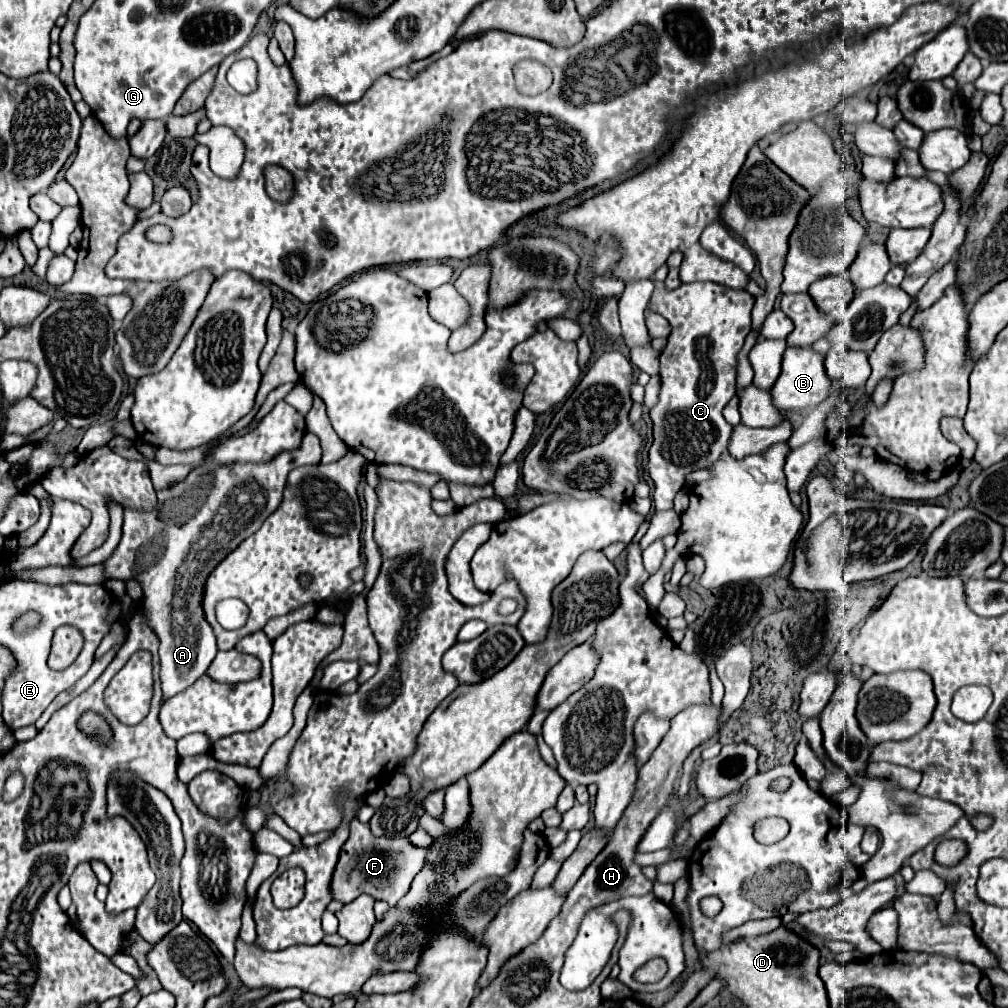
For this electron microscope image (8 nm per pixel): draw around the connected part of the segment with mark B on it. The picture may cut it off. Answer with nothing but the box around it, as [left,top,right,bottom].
[771,346,831,410]

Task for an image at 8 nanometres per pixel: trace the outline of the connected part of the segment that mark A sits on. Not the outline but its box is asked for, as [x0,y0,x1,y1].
[105,432,323,700]

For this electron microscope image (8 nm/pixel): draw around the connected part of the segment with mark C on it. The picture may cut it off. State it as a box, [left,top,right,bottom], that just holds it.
[647,282,755,512]

